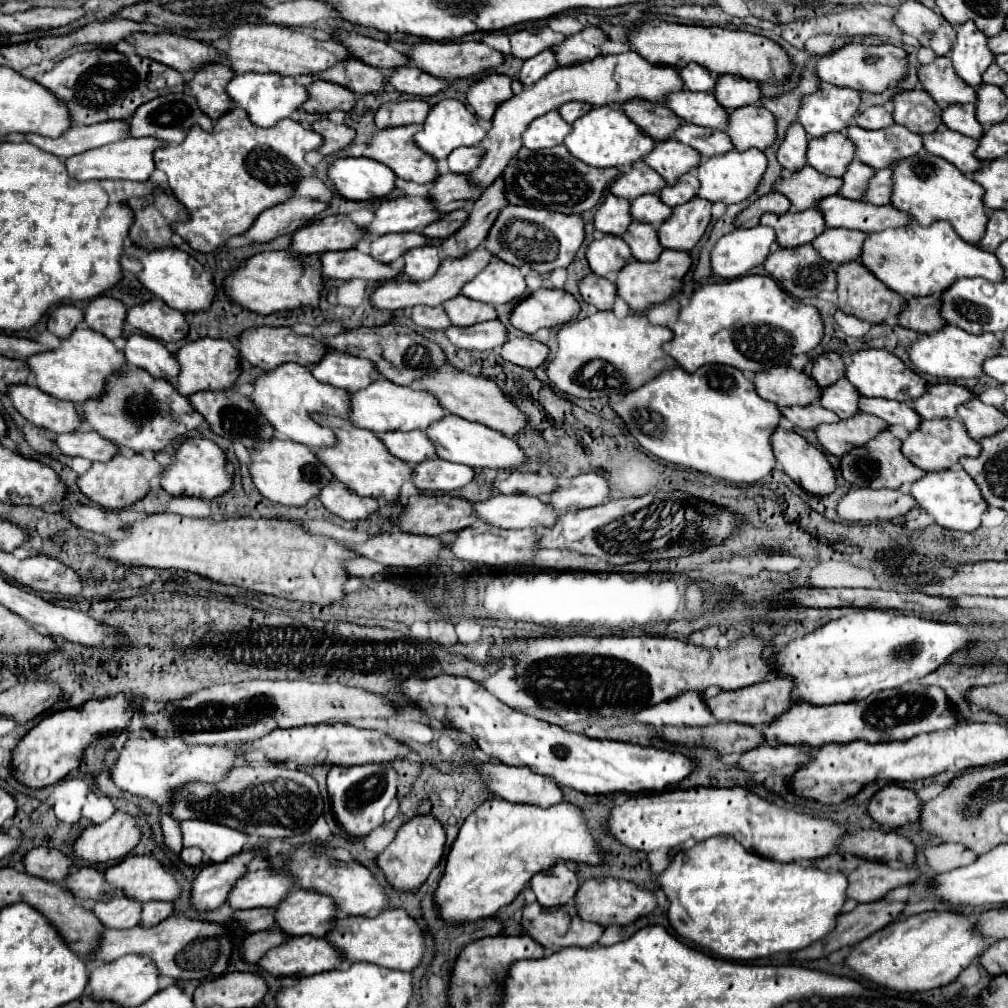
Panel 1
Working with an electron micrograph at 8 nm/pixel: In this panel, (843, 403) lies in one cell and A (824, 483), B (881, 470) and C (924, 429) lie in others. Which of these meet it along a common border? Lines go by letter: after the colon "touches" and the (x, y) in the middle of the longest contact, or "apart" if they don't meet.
A: apart
B: apart
C: apart

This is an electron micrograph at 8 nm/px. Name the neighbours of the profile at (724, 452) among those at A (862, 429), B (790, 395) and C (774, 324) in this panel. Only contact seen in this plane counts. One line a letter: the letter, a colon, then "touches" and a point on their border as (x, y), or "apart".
A: apart
B: touches (761, 396)
C: touches (712, 363)

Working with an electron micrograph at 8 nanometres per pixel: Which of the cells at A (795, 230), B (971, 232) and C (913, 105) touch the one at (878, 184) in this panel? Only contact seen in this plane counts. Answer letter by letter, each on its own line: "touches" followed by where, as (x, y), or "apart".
A: apart
B: touches (889, 185)
C: apart

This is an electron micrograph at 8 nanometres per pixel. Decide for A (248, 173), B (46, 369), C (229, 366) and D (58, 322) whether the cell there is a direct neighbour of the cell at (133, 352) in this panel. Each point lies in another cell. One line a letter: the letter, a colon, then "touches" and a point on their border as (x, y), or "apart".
A: apart
B: touches (123, 357)
C: touches (177, 367)
D: apart

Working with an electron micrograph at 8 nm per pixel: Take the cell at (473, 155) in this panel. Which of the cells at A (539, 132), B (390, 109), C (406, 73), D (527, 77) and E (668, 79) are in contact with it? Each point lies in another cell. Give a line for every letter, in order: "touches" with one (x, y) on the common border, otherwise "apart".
A: apart
B: apart
C: apart
D: apart
E: touches (480, 159)

